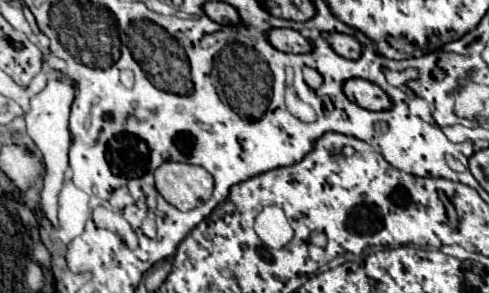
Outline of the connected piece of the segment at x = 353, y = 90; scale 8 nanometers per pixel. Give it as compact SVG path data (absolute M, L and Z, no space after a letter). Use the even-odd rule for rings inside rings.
M354 78L346 82L344 92L352 102L356 102L358 106L366 110L390 110L392 108L392 100L388 98L388 94L384 94L384 90L380 90L380 86L376 86L374 82Z

